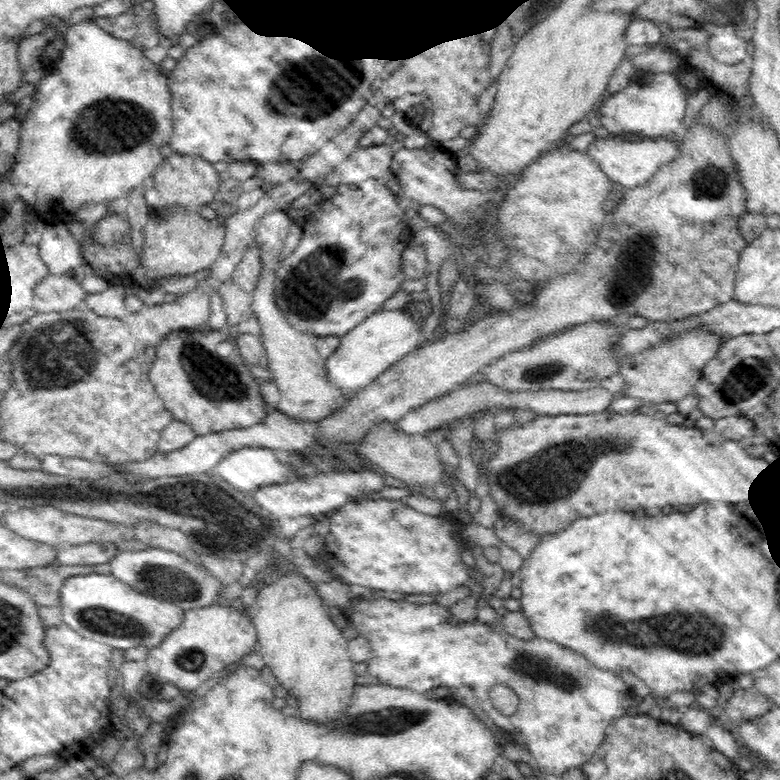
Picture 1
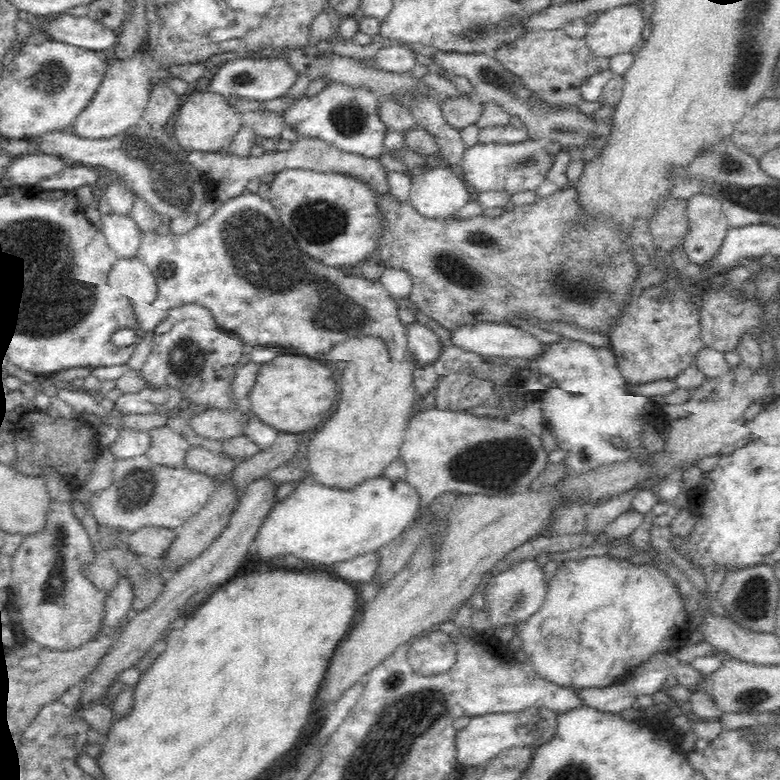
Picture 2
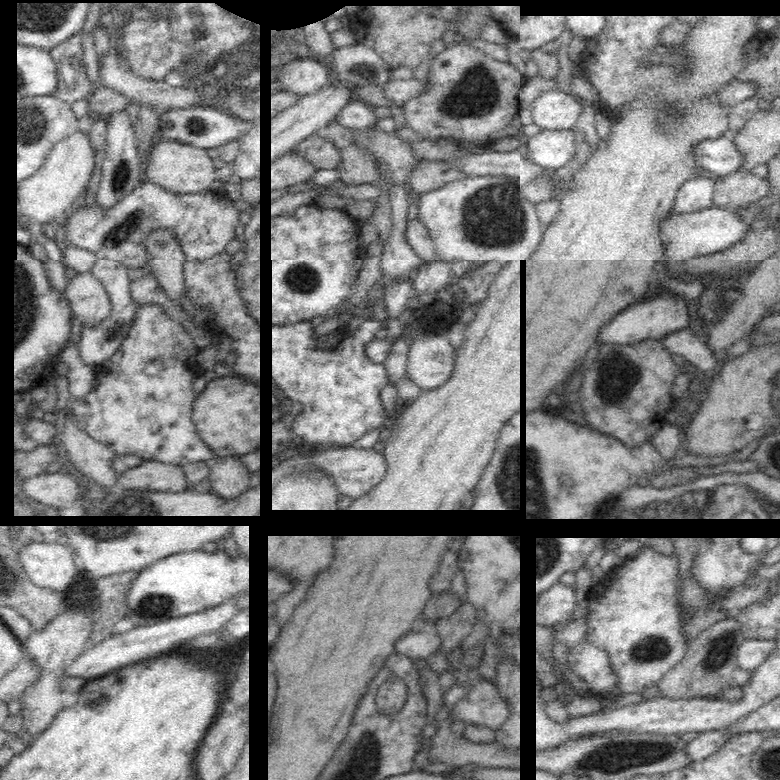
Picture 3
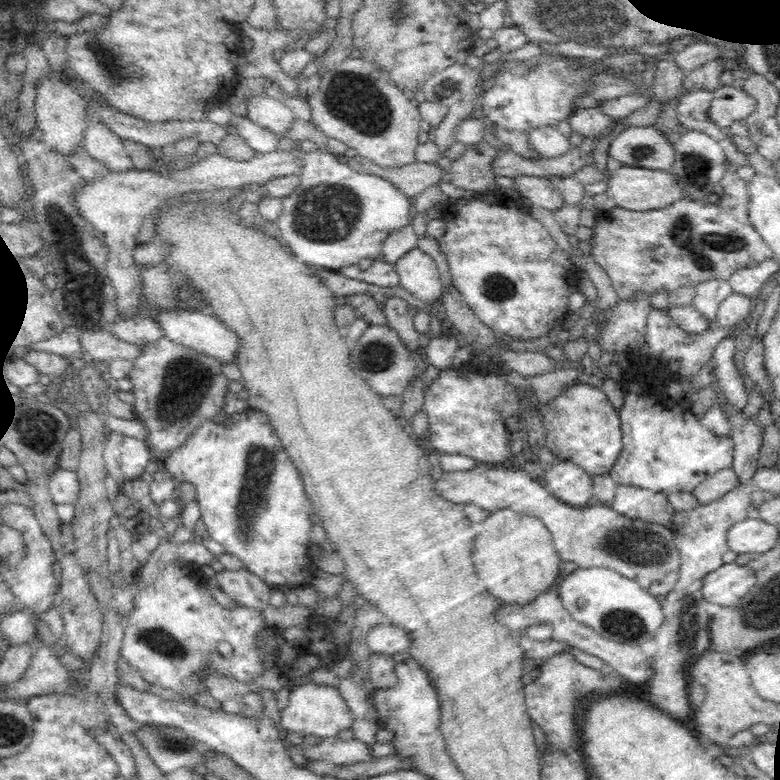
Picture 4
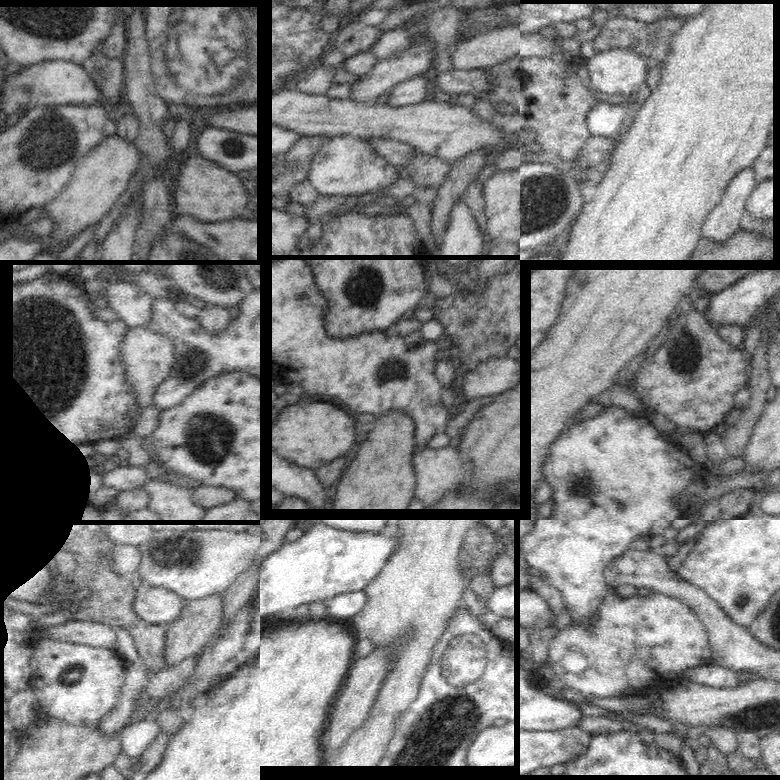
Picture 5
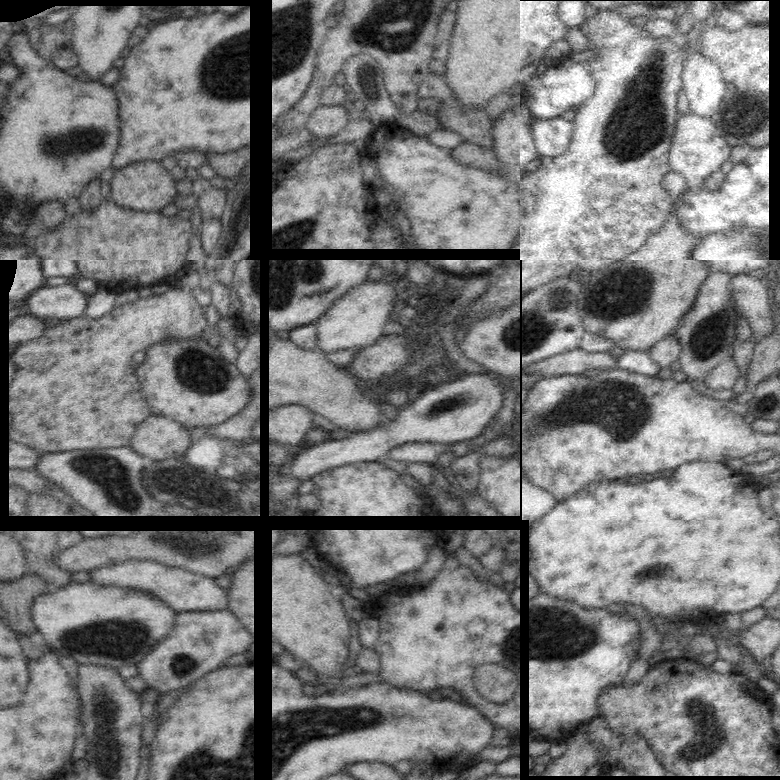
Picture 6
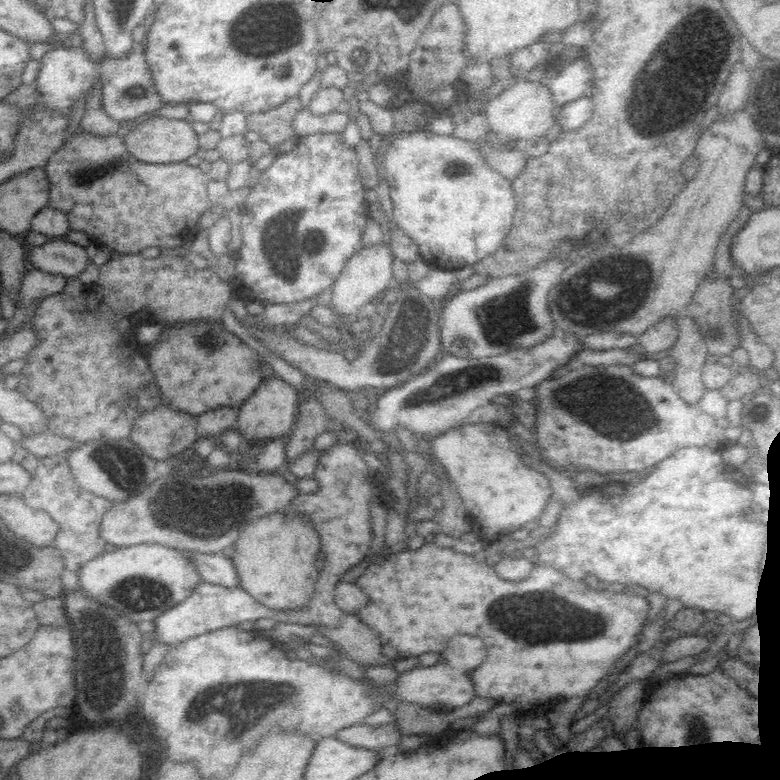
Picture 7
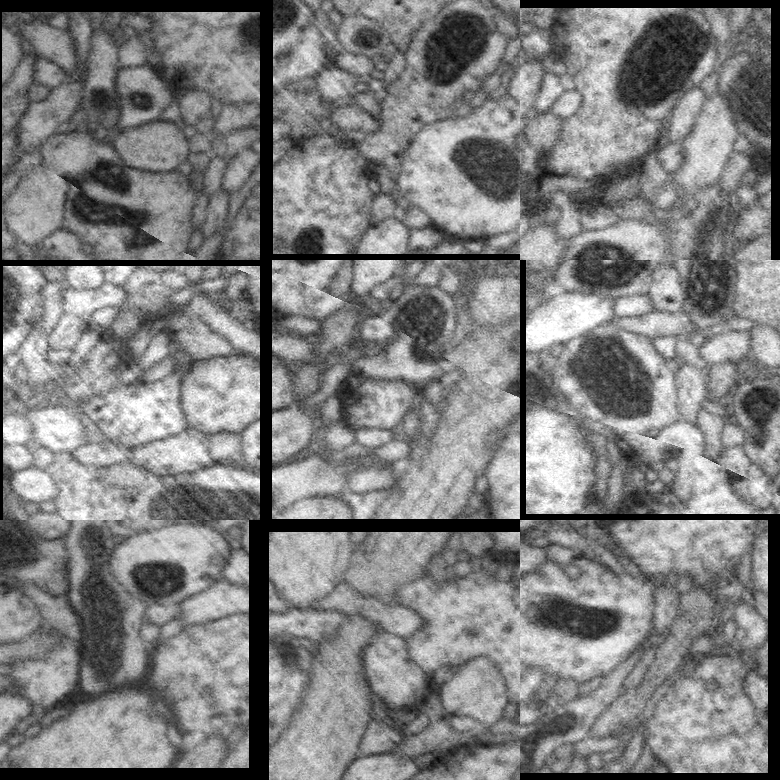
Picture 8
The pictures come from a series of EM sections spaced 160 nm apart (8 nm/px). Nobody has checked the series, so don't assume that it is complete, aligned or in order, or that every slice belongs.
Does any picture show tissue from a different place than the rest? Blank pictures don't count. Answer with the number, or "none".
none

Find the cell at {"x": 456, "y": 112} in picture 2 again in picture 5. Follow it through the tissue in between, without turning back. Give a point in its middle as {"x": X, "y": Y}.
{"x": 460, "y": 175}

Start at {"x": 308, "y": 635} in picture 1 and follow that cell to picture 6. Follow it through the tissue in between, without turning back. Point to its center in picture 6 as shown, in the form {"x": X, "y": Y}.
{"x": 292, "y": 602}

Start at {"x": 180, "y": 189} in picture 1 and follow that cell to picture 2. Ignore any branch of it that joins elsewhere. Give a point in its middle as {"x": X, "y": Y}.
{"x": 205, "y": 122}

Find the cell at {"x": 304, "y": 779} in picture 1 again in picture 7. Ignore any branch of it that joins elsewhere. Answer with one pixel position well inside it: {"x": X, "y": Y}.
{"x": 378, "y": 738}

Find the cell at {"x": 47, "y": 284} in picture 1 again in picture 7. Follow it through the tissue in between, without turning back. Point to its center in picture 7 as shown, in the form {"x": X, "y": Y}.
{"x": 60, "y": 257}

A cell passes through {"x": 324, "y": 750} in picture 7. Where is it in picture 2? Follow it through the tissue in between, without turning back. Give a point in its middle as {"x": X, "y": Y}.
{"x": 487, "y": 736}

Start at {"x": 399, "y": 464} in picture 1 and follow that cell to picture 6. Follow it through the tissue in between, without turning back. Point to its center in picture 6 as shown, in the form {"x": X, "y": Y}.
{"x": 287, "y": 376}

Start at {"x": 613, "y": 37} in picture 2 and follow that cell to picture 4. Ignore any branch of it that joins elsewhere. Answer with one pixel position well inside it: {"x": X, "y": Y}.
{"x": 264, "y": 111}

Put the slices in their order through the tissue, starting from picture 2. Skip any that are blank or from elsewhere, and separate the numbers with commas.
2, 5, 3, 4, 8, 7, 6, 1

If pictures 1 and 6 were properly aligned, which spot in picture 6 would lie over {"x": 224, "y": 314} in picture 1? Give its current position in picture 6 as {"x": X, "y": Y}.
{"x": 198, "y": 302}

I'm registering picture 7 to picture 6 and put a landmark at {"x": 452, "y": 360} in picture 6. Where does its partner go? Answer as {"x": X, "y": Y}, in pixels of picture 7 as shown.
{"x": 429, "y": 353}

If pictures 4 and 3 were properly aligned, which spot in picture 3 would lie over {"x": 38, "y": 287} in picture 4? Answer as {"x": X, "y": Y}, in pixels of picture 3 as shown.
{"x": 757, "y": 305}

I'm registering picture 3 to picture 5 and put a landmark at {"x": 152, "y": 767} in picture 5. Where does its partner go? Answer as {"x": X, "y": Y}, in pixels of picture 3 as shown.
{"x": 42, "y": 737}

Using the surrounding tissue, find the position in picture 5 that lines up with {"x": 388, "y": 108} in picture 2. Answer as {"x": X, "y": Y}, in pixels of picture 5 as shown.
{"x": 413, "y": 142}

